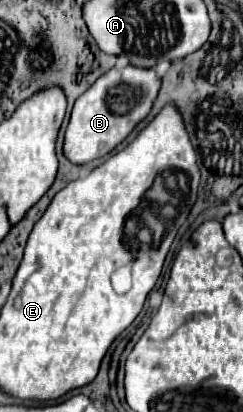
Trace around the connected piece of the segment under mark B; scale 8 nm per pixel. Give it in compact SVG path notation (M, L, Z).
M133 65L111 69L101 75L73 105L63 139L65 159L73 165L83 165L111 153L133 131L133 127L147 117L159 85L161 77L153 69L139 69Z

